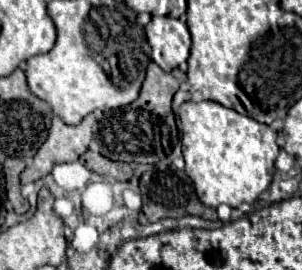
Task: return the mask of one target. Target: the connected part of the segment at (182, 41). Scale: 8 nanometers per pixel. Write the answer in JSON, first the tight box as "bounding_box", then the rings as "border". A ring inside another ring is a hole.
{"bounding_box":[146,16,190,70],"border":[[[154,16],[146,24],[146,40],[152,48],[152,58],[162,60],[164,70],[174,70],[190,54],[190,32],[186,22],[170,16]]]}

